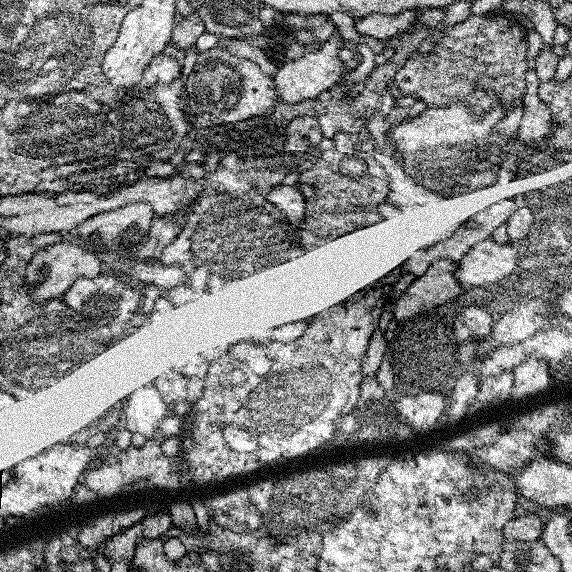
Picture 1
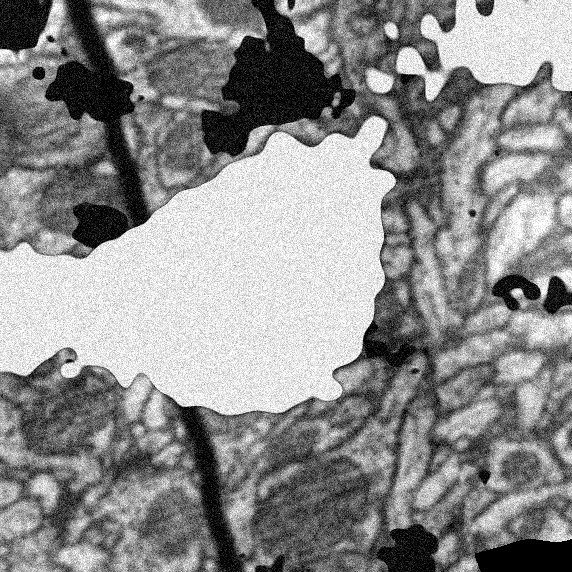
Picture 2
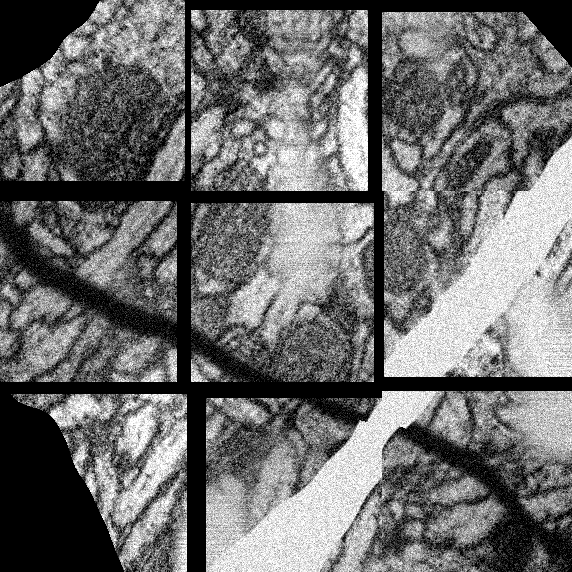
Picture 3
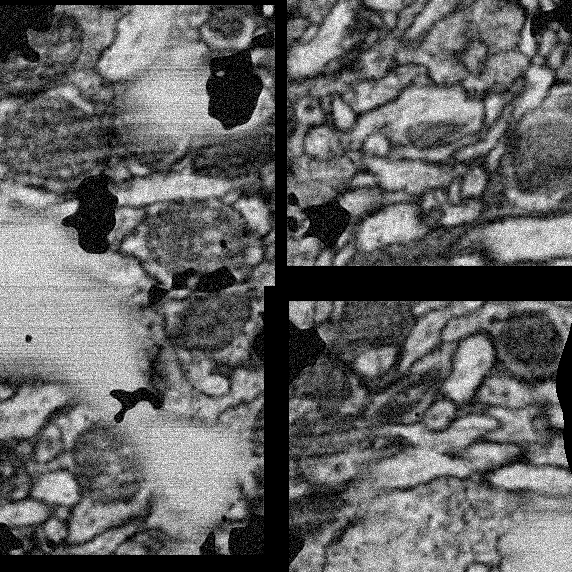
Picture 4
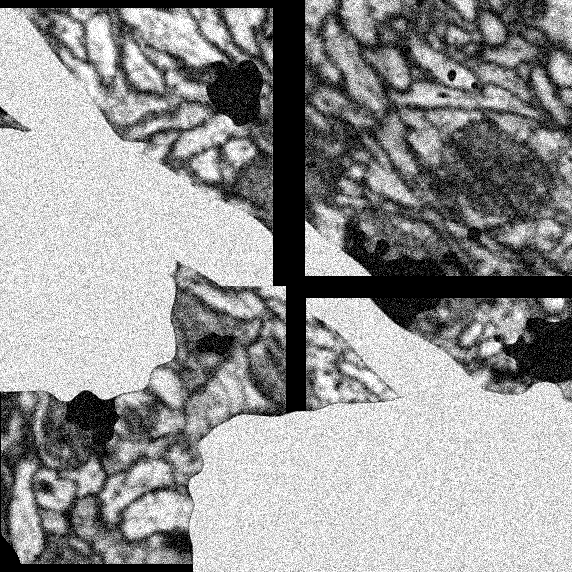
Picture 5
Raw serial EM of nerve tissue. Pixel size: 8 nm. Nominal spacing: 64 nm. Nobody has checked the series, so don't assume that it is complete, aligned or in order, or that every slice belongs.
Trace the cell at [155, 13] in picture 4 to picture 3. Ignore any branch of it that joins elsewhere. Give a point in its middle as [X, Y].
[524, 293]

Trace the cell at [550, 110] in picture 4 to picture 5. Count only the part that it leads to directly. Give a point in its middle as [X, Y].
[72, 33]

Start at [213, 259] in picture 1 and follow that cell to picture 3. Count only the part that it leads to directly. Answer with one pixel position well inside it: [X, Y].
[339, 215]

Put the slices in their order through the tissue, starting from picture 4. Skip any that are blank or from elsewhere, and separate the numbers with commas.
4, 1, 2, 5, 3

